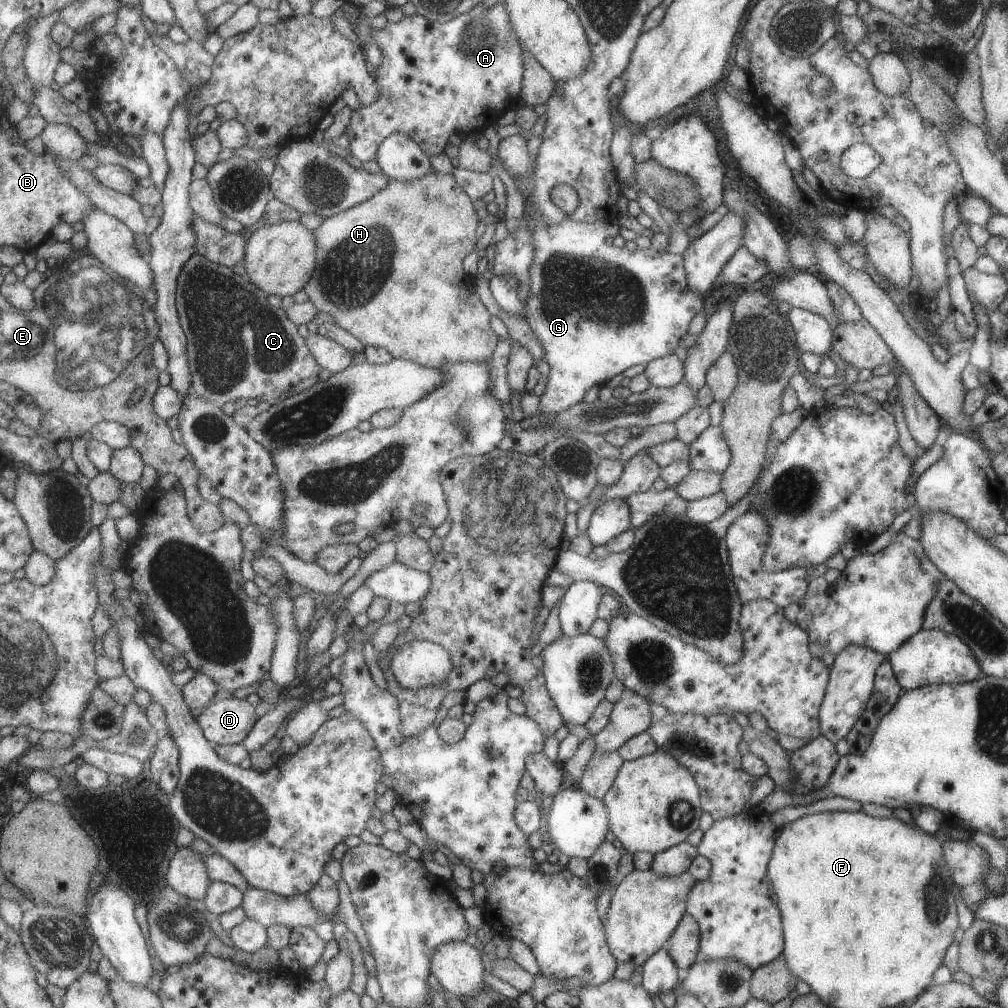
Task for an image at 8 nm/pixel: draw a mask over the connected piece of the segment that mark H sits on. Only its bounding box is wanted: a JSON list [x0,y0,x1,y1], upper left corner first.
[306,171,500,367]

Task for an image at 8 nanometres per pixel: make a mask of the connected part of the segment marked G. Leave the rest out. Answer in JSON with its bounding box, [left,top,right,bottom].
[527,214,703,414]

